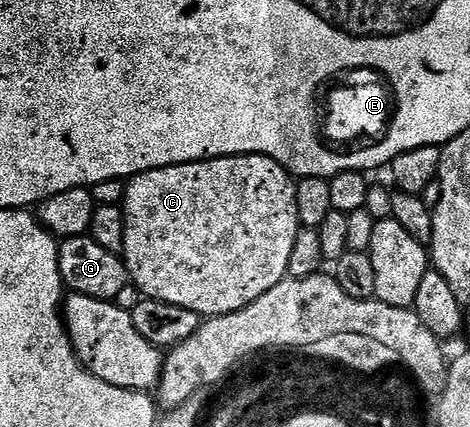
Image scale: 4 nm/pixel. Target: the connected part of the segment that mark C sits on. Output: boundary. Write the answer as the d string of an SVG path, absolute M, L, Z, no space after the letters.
M220 156L217 160L196 160L193 164L175 164L140 172L127 181L122 207L126 218L126 246L122 259L128 268L129 281L140 291L141 297L158 302L170 302L170 306L182 306L182 310L194 310L194 314L202 318L234 314L234 310L250 306L254 298L262 298L266 290L274 290L274 286L278 286L278 282L282 282L288 276L290 254L294 251L294 238L298 238L302 227L298 218L296 180L269 156Z

